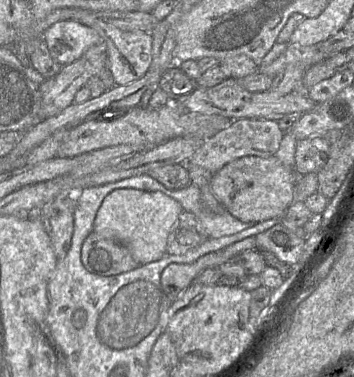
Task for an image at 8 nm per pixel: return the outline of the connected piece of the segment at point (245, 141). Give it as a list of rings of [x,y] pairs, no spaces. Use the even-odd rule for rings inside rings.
[[[249,118],[234,120],[229,127],[205,140],[204,144],[191,156],[189,163],[215,174],[226,164],[238,158],[245,156],[268,158],[276,155],[283,134],[276,120]]]

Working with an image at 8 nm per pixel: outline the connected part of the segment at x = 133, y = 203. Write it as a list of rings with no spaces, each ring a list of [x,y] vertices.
[[[118,189],[104,198],[95,217],[93,231],[100,237],[124,245],[141,266],[157,261],[166,254],[168,235],[182,211],[179,202],[160,191]]]

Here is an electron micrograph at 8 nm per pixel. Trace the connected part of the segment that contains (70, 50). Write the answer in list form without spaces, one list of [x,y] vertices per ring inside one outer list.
[[[72,20],[53,23],[43,31],[41,38],[62,67],[79,59],[89,47],[101,41],[96,30]]]

